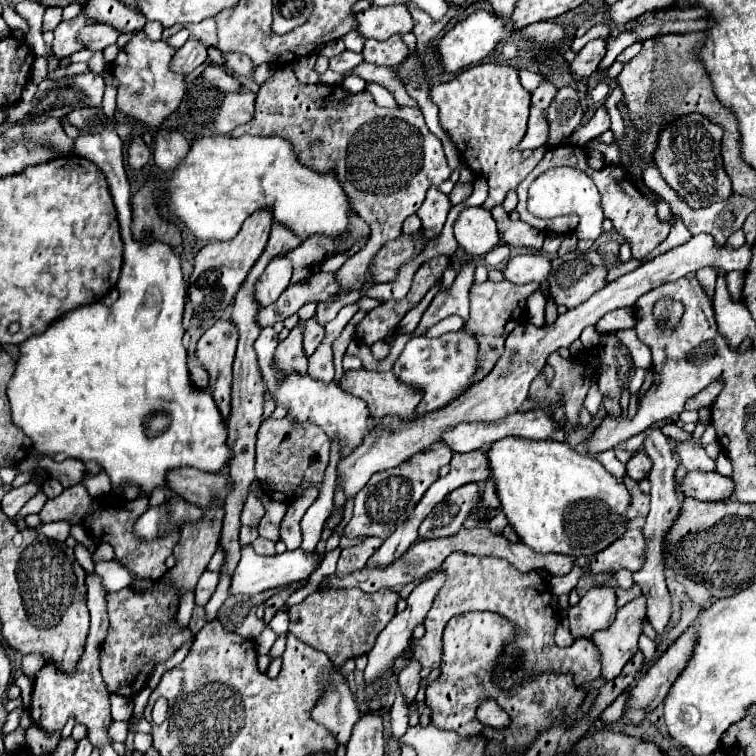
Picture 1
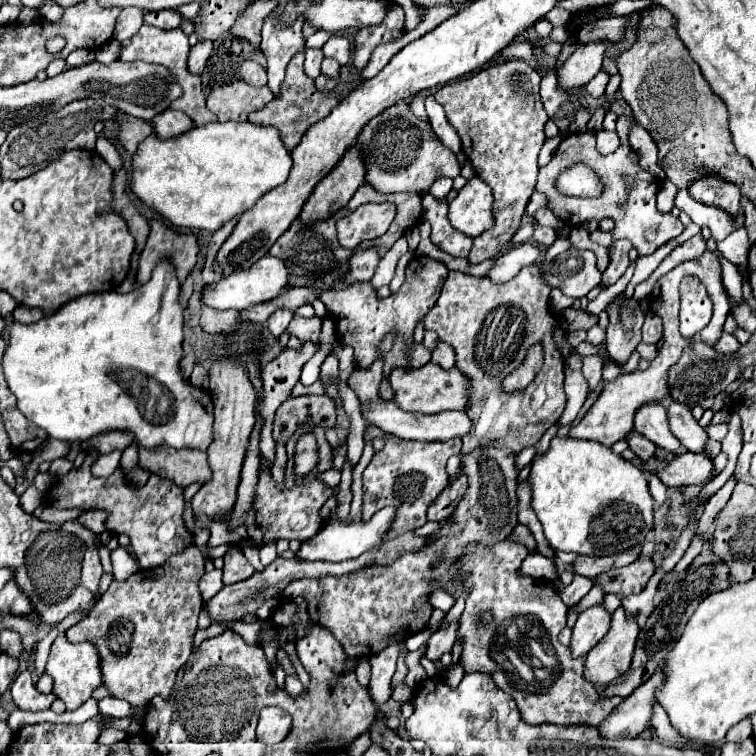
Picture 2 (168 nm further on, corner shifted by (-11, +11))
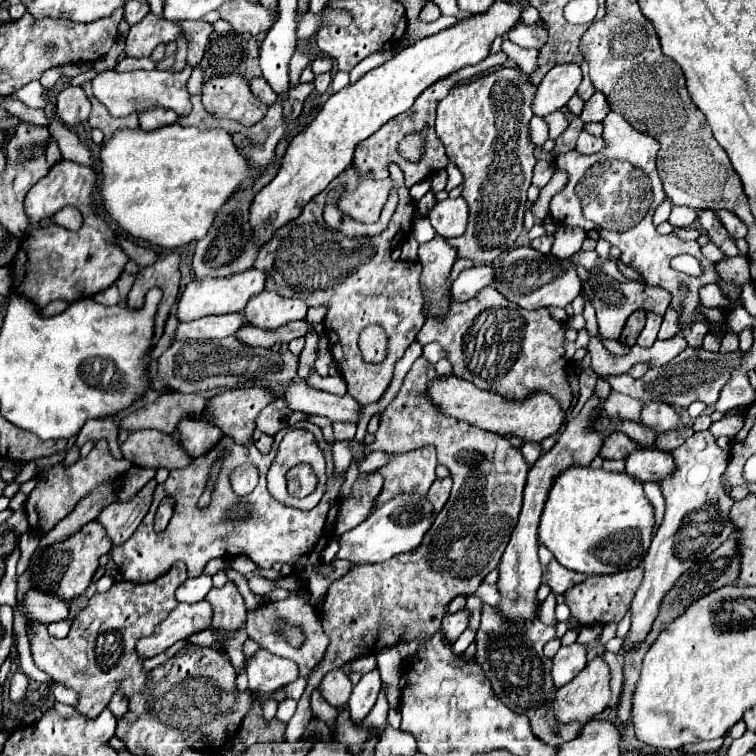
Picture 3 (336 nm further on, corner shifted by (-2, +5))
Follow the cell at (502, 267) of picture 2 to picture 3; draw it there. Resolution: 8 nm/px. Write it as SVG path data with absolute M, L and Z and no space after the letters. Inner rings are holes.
M478 265L478 267L464 269L460 277L452 283L454 301L472 299L478 291L492 285L492 279L494 279L494 269L490 265Z

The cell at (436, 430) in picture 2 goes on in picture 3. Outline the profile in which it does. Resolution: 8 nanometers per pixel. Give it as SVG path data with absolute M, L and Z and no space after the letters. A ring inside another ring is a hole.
M304 379L290 381L284 391L284 399L292 411L302 411L308 415L324 415L330 421L352 421L360 419L360 403L350 395L336 397L322 389L308 385Z

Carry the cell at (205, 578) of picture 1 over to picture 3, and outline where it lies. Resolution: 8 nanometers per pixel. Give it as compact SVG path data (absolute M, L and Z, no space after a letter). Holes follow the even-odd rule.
M208 575L190 577L176 589L176 601L178 603L198 603L206 597L210 589L212 589L212 579Z

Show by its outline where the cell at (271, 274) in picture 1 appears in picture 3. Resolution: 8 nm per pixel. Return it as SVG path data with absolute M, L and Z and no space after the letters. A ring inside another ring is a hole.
M258 269L244 271L242 275L232 275L230 279L214 279L214 277L204 277L204 279L192 279L184 293L178 297L180 305L176 307L176 317L180 321L194 321L206 315L220 315L220 313L242 313L248 299L264 289L266 275Z

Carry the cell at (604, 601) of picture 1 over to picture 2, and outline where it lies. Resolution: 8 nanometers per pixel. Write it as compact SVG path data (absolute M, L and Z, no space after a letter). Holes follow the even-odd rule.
M603 603L585 609L573 627L573 637L569 645L573 657L589 653L607 635L609 627L611 627L611 613L605 609Z

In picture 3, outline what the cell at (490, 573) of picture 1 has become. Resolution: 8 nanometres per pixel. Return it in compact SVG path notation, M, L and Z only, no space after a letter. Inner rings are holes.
M486 605L482 611L482 623L476 635L478 653L474 659L482 665L486 677L492 681L492 687L498 699L502 699L502 703L506 703L514 713L526 715L530 719L532 733L540 741L552 747L560 747L566 741L574 739L578 731L582 729L582 725L580 723L560 725L554 719L552 699L556 689L552 687L552 679L550 679L552 661L546 659L542 653L542 647L544 643L552 639L552 633L554 633L554 627L540 623L540 619L534 619L532 623L524 623L524 625L510 623L502 619L494 607Z

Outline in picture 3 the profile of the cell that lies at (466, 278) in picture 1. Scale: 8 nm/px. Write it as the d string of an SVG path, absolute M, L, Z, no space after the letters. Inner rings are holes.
M502 67L476 81L454 87L438 105L436 135L444 143L450 161L462 171L462 197L468 203L466 233L446 239L458 257L492 263L514 245L522 231L526 191L536 165L530 143L532 95L536 87L516 67Z

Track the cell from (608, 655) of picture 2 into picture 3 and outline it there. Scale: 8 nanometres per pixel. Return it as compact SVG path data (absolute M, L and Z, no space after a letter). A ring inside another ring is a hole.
M596 655L570 685L556 691L554 713L560 723L590 723L606 707L610 699L610 667Z

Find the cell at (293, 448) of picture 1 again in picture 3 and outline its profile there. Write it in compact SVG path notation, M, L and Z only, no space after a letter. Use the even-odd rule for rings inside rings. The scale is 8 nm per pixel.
M278 397L260 411L260 415L256 417L256 425L260 431L264 431L268 435L276 435L280 429L292 427L294 423L298 423L302 419L306 419L306 415L290 411L290 407L286 407L286 401L282 397Z

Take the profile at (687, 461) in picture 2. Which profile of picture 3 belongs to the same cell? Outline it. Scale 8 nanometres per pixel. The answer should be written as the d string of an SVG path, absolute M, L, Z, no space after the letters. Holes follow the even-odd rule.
M638 449L626 457L626 473L642 483L660 481L666 475L674 473L674 459L668 451L660 449Z

